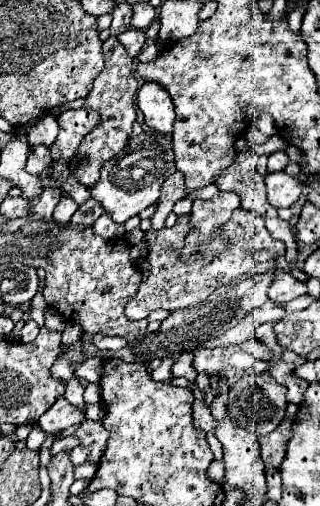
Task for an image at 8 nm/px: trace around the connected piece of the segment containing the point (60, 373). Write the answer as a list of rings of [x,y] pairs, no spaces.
[[[79,343],[69,345],[69,347],[67,347],[67,353],[65,353],[63,357],[57,357],[55,367],[51,367],[51,375],[55,375],[55,379],[63,379],[63,381],[67,383],[69,379],[75,377],[73,367],[75,367],[77,363],[85,361],[85,359],[87,359],[87,357],[79,351]]]

